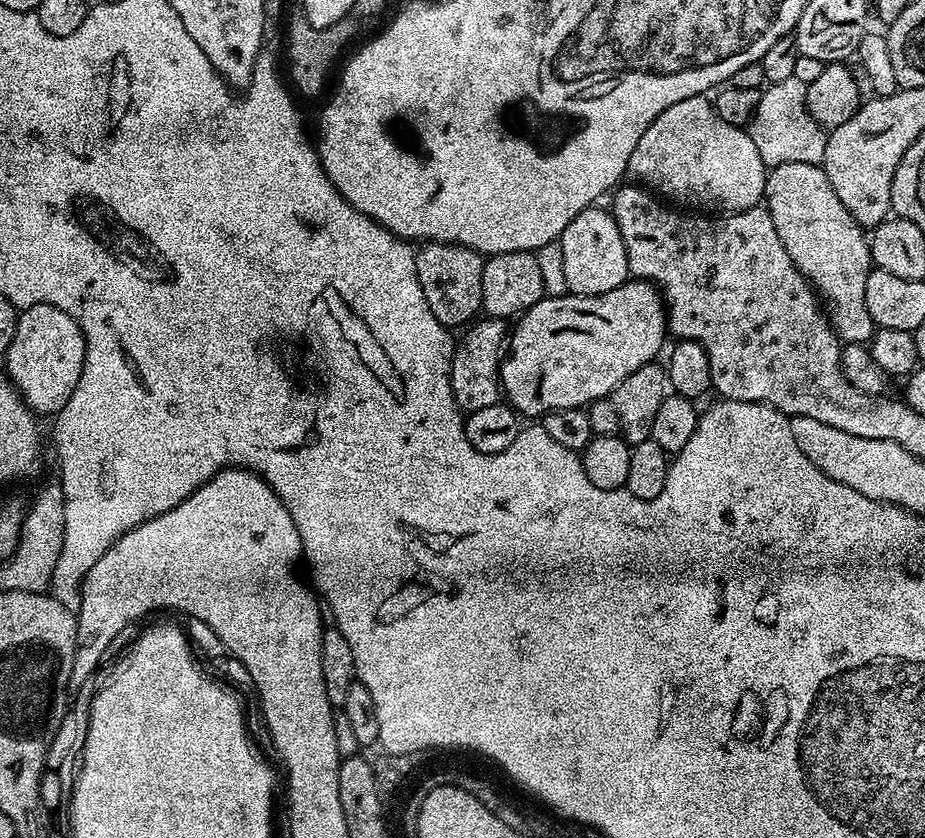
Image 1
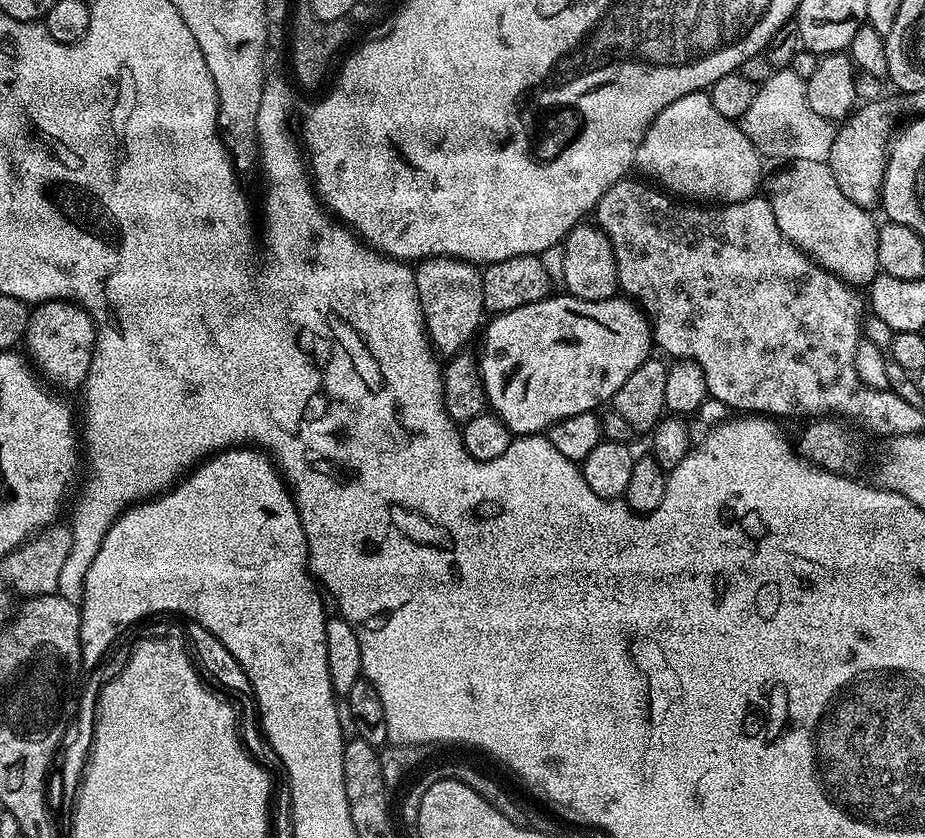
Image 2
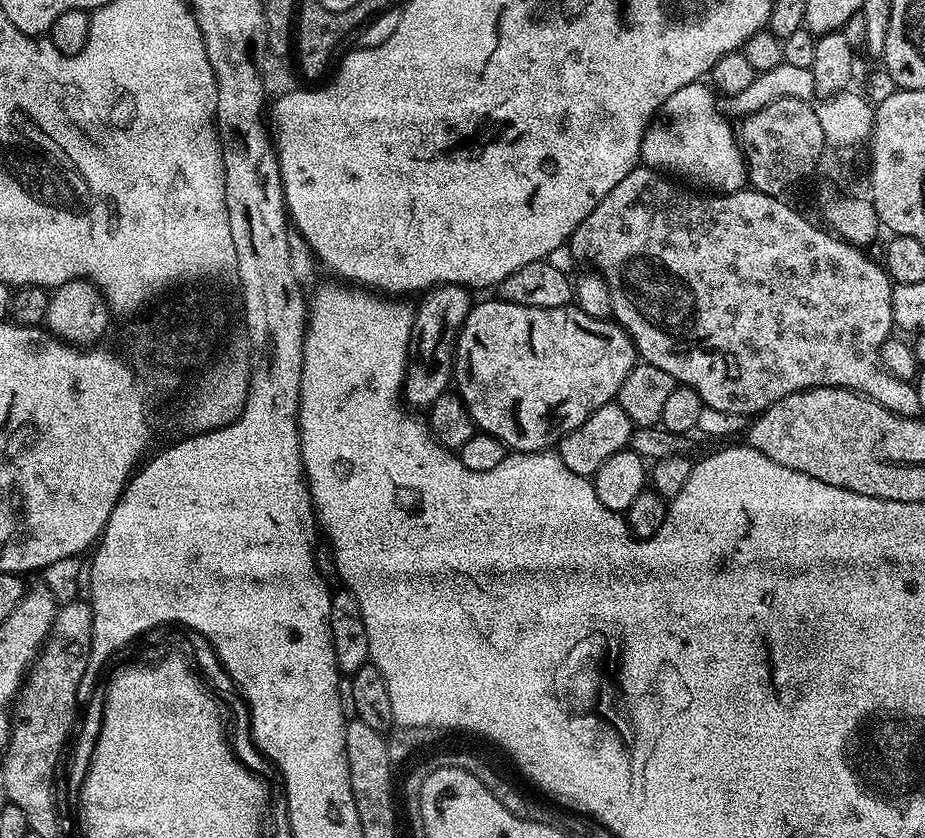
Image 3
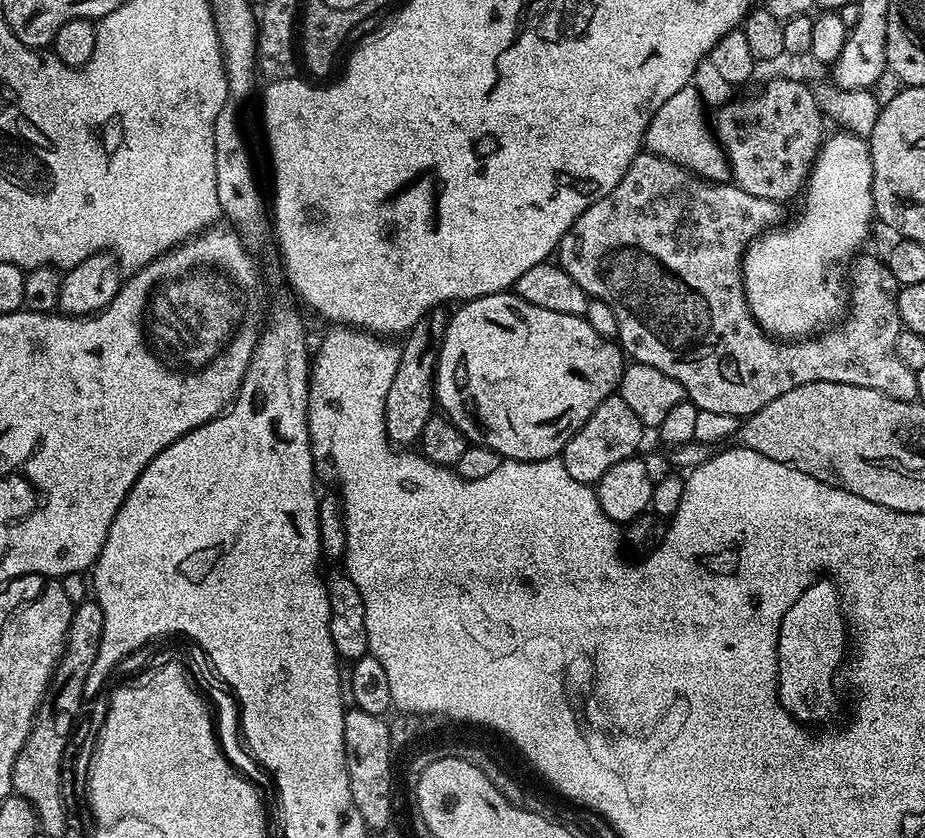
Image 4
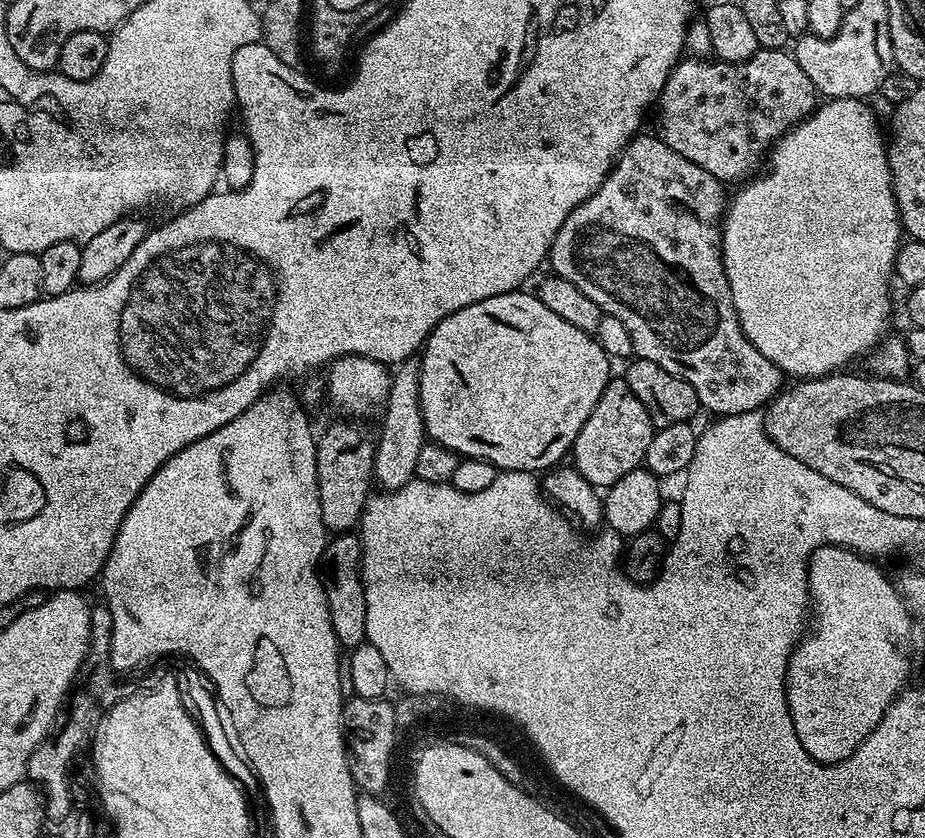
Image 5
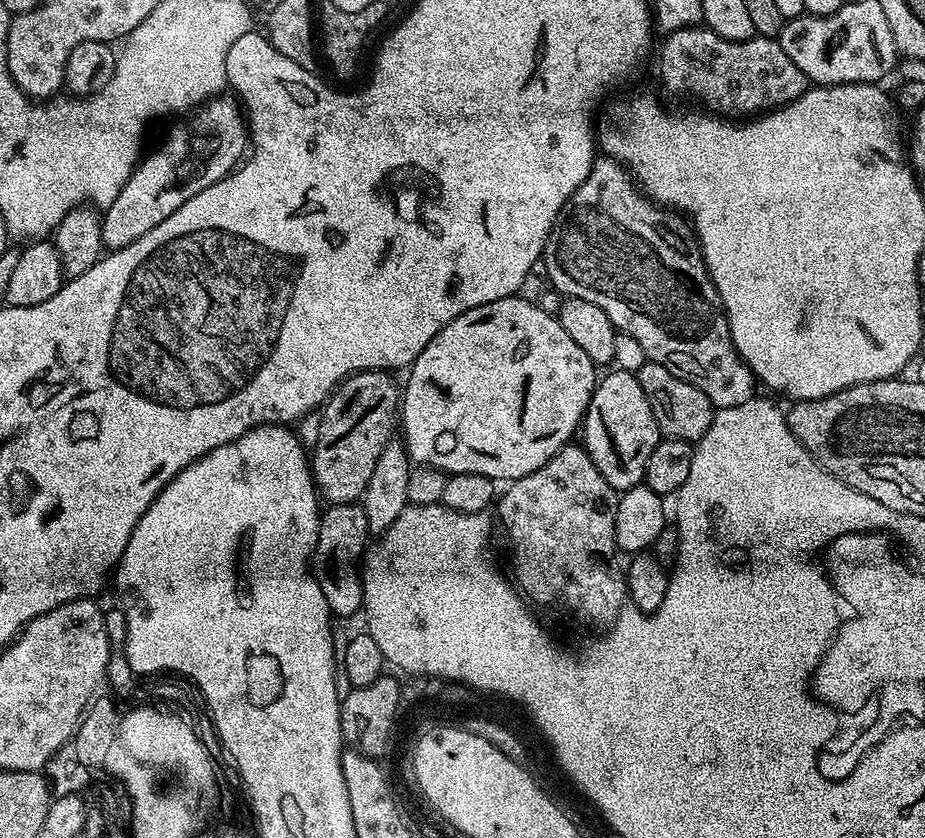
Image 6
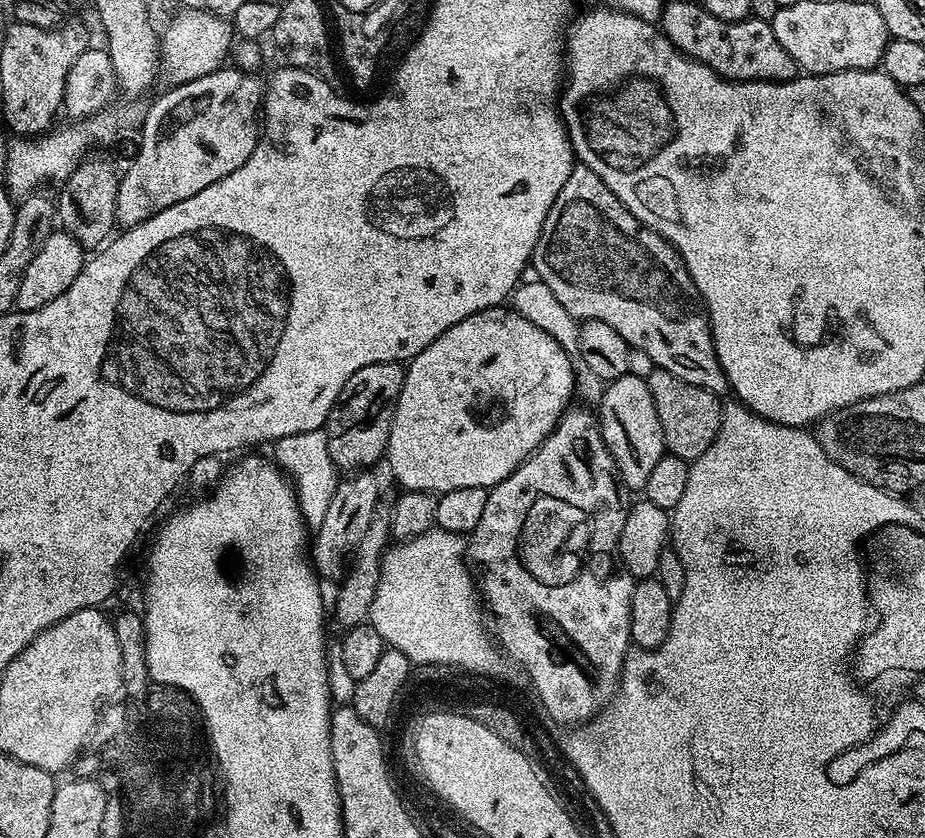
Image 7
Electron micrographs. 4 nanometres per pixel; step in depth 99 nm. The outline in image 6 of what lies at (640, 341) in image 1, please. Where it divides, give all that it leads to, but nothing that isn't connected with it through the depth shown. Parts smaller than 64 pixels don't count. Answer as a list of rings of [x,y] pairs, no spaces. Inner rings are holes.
[[[517,294],[498,298],[498,302],[486,302],[486,306],[474,306],[474,310],[466,310],[466,314],[458,314],[454,322],[438,330],[438,334],[428,343],[426,350],[422,350],[422,354],[418,354],[418,358],[407,369],[408,381],[402,384],[398,424],[400,428],[404,427],[402,443],[413,465],[437,468],[445,474],[482,474],[497,482],[511,482],[526,474],[534,474],[534,470],[546,466],[546,462],[550,462],[550,458],[554,458],[554,454],[558,454],[558,450],[575,437],[572,436],[575,432],[577,435],[592,392],[596,389],[598,366],[583,353],[578,347],[578,342],[574,342],[574,338],[570,338],[570,334],[562,330],[559,319],[553,313],[551,316],[546,309],[539,308],[538,305],[531,304],[522,297],[523,295]]]

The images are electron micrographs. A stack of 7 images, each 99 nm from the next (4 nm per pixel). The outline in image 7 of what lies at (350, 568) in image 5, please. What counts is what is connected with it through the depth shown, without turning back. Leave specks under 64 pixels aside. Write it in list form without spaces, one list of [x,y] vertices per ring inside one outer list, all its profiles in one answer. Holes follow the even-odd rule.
[[[356,470],[345,475],[334,490],[322,524],[314,529],[314,541],[310,546],[312,567],[325,581],[339,581],[346,571],[346,565],[355,552],[358,542],[366,535],[366,530],[374,518],[376,505],[381,503],[380,484],[375,471]]]

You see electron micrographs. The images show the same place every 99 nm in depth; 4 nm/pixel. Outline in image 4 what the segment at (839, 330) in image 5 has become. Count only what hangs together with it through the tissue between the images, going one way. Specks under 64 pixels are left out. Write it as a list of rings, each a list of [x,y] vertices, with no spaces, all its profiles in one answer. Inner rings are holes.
[[[836,130],[836,133],[829,135],[824,143],[820,145],[820,154],[816,163],[812,166],[812,173],[808,176],[806,191],[803,193],[805,212],[797,218],[793,224],[785,223],[783,226],[773,227],[756,237],[747,248],[744,249],[742,267],[744,270],[744,297],[748,299],[748,309],[752,316],[758,321],[761,328],[773,338],[779,338],[785,342],[797,338],[808,338],[819,330],[825,329],[830,323],[837,321],[846,310],[849,303],[849,295],[846,293],[846,274],[840,268],[840,264],[847,265],[861,251],[864,239],[868,236],[868,223],[873,223],[876,207],[872,201],[872,155],[868,149],[868,141],[863,136],[856,136],[853,132]]]

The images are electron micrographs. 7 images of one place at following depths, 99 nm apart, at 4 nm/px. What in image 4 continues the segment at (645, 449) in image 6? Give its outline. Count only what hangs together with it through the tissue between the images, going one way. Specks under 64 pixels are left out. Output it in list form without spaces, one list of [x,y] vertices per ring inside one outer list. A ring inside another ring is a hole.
[[[618,394],[610,395],[600,403],[598,410],[594,410],[594,414],[590,414],[590,418],[576,431],[574,438],[566,442],[562,453],[566,471],[577,482],[595,485],[602,474],[606,474],[606,470],[614,466],[614,462],[631,460],[639,453],[636,451],[639,450],[644,435],[646,429],[638,414],[634,414],[634,410],[630,410],[630,406],[626,406],[626,402],[622,402]]]

